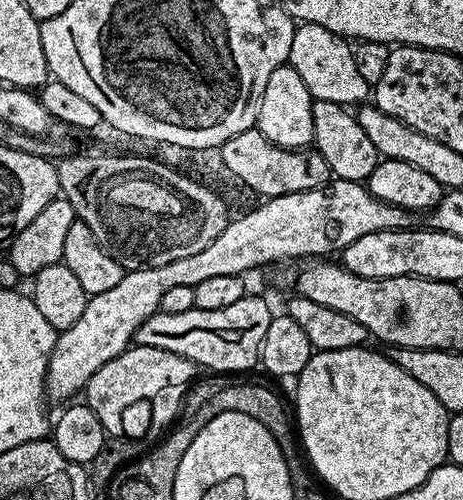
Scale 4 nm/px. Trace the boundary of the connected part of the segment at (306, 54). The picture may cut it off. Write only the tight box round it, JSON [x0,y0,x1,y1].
[287,23,370,107]

